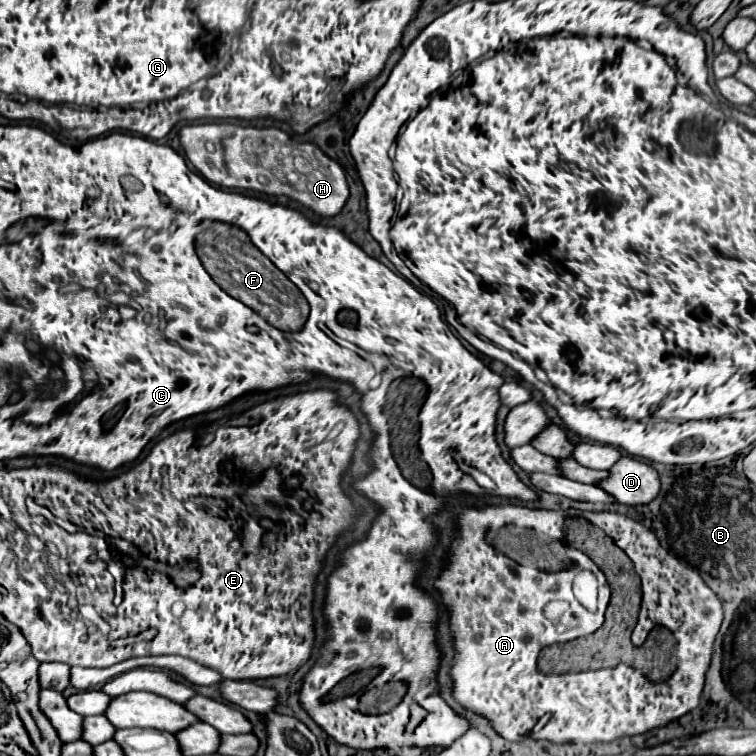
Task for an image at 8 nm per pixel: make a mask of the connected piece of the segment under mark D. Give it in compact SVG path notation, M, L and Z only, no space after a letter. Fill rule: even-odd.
M622 457L612 469L610 477L600 483L604 491L626 505L648 505L660 493L660 477L652 465Z

